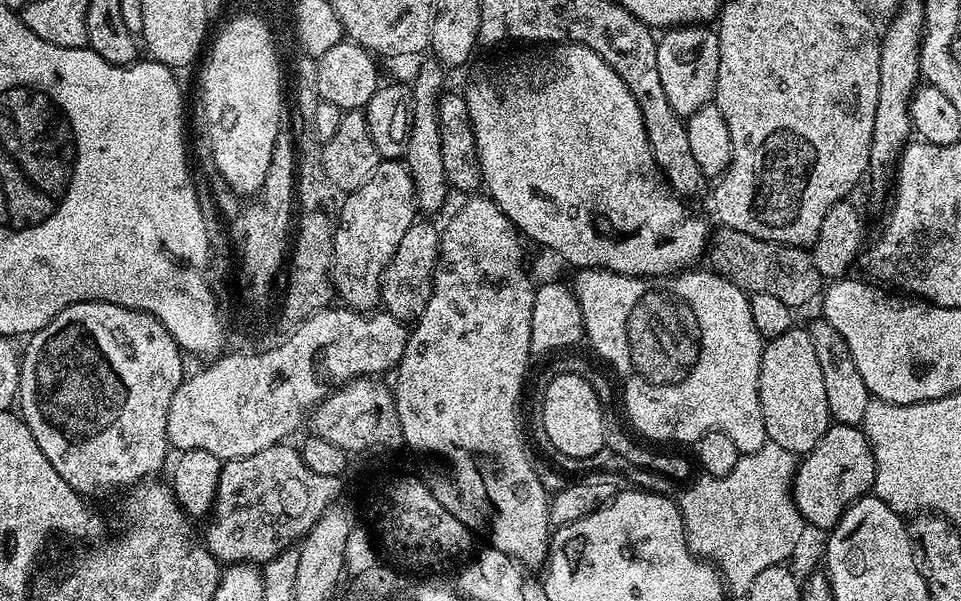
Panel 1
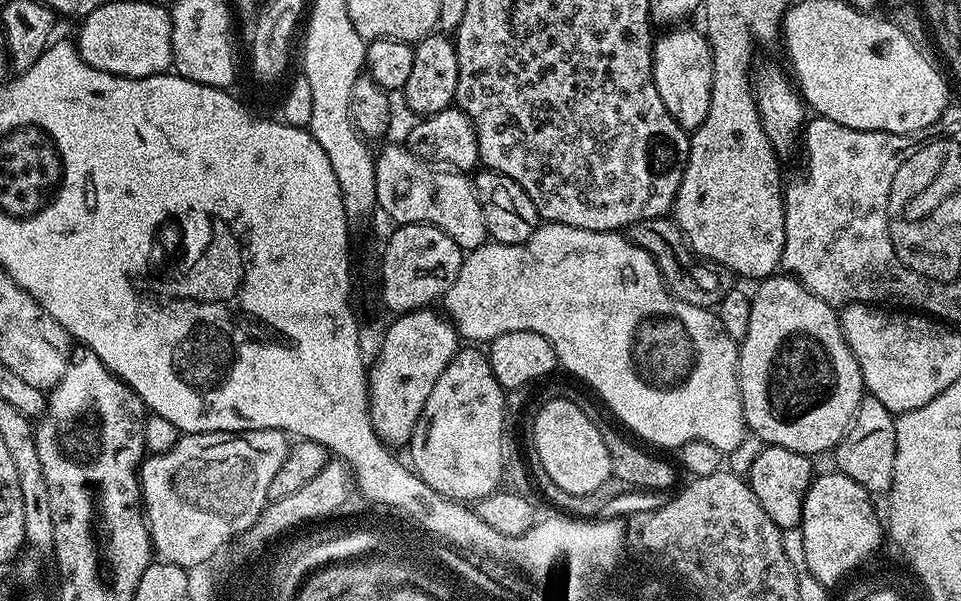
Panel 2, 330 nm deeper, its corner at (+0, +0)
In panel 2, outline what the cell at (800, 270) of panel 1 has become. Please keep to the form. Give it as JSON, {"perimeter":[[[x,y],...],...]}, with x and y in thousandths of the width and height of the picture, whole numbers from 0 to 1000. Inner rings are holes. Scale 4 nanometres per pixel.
{"perimeter":[[[702,364],[665,366],[663,373],[657,374],[656,398],[658,404],[678,424],[695,484],[718,509],[744,514],[749,498],[764,476],[763,454],[757,446],[734,436],[722,424]]]}

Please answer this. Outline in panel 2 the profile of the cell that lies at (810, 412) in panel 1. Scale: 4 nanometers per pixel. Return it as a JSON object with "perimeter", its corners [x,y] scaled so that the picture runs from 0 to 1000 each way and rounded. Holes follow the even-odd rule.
{"perimeter":[[[804,456],[786,474],[787,486],[781,488],[783,507],[780,509],[780,549],[776,549],[776,562],[769,567],[768,572],[768,617],[770,621],[770,661],[774,677],[774,704],[777,717],[789,727],[796,740],[804,739],[814,742],[818,749],[826,749],[830,755],[842,762],[849,762],[852,752],[865,754],[874,730],[880,722],[897,662],[901,656],[897,616],[876,556],[874,527],[871,514],[865,506],[861,506],[855,496],[843,489],[839,476],[832,471],[827,459],[823,456]]]}

